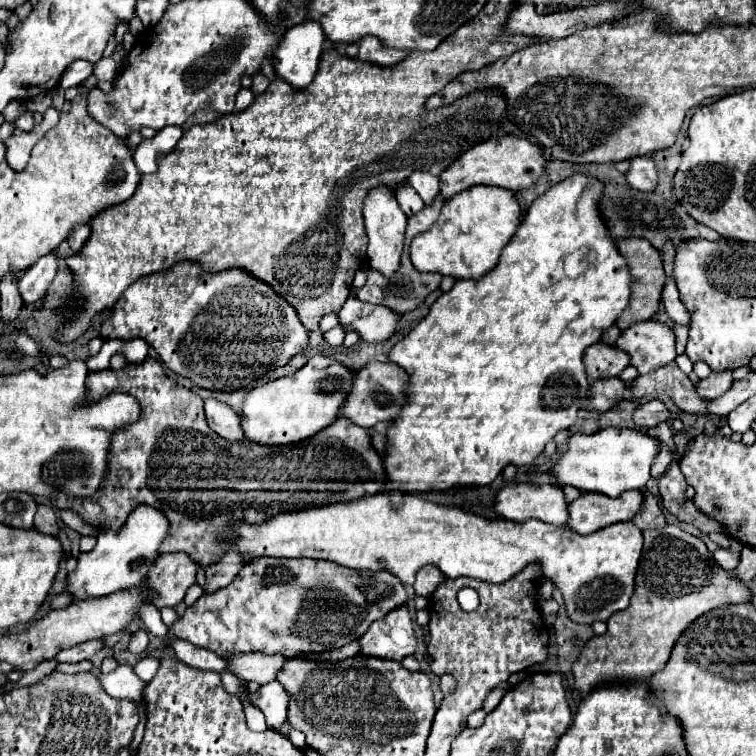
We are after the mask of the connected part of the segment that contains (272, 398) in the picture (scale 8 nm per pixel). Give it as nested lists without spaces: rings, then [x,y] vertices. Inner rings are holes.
[[[314,355],[294,375],[264,383],[248,391],[242,405],[244,437],[262,445],[288,445],[304,441],[340,417],[340,407],[352,389],[354,371],[326,355]]]

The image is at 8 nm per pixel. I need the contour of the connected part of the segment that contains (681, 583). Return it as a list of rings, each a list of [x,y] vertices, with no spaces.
[[[644,531],[644,551],[630,607],[616,611],[616,615],[606,621],[606,633],[592,637],[584,645],[578,661],[572,665],[576,689],[586,695],[600,683],[648,681],[668,663],[678,637],[700,615],[718,607],[750,603],[752,589],[730,571],[718,567],[714,559],[692,555],[692,541],[686,543],[662,531]]]

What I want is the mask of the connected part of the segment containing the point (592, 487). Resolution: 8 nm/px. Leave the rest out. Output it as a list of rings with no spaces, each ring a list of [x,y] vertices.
[[[606,427],[592,435],[572,435],[568,441],[568,451],[552,465],[552,473],[556,473],[558,477],[556,485],[560,487],[574,485],[582,491],[598,491],[608,497],[618,497],[620,493],[630,489],[644,489],[646,481],[650,479],[650,467],[656,455],[660,453],[660,443],[662,441],[658,437],[650,437],[640,429],[626,429],[626,427]]]

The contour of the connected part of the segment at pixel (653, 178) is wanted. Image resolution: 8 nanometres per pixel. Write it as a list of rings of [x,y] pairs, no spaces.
[[[634,157],[626,173],[626,179],[638,191],[654,191],[658,185],[656,163],[648,157]]]

